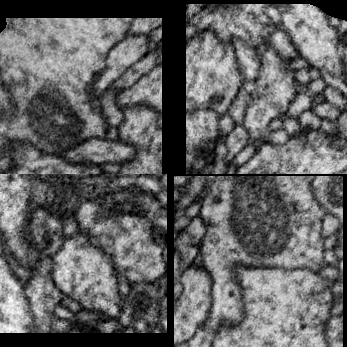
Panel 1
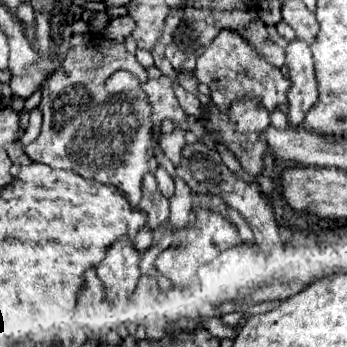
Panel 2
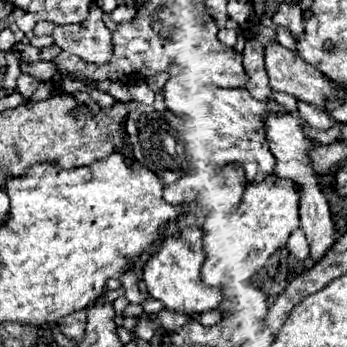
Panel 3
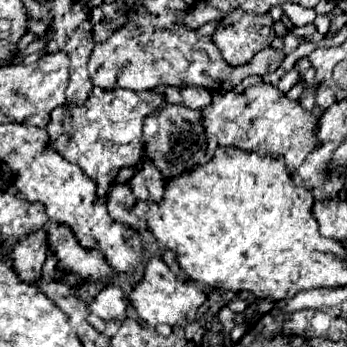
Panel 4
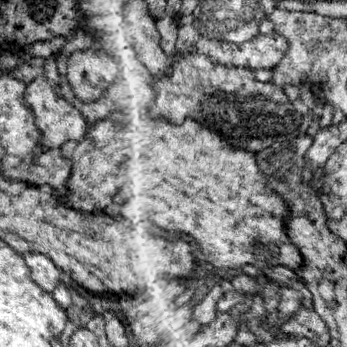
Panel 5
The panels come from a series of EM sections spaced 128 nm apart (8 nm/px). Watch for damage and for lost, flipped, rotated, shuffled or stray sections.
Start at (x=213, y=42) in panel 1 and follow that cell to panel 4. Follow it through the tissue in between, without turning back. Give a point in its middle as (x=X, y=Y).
(x=103, y=137)

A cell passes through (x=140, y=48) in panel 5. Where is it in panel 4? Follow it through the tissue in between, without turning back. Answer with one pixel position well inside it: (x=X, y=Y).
(x=175, y=138)

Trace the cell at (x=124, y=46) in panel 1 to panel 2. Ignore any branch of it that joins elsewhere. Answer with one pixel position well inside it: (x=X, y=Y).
(x=302, y=94)

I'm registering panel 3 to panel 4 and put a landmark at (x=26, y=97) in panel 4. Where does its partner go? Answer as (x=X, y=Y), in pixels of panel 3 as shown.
(x=323, y=102)

